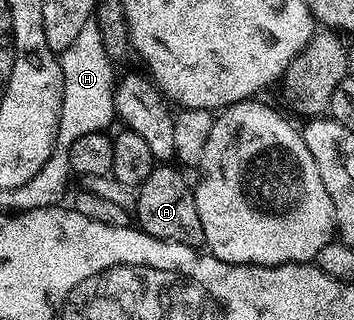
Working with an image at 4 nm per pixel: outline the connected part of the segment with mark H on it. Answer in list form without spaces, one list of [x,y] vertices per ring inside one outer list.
[[[96,20],[87,21],[80,34],[59,58],[63,72],[63,103],[60,108],[60,126],[70,130],[69,136],[103,132],[116,119],[115,82],[113,60],[107,55],[102,31]]]

